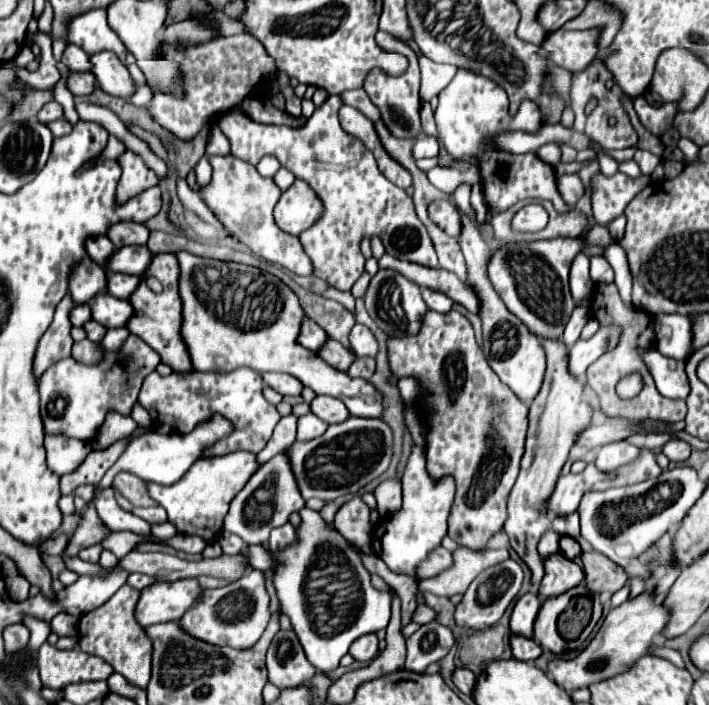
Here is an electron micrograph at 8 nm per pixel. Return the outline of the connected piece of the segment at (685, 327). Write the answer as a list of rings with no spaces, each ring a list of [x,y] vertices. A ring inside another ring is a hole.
[[[656,315],[656,349],[672,359],[686,359],[692,353],[692,319],[684,315]]]

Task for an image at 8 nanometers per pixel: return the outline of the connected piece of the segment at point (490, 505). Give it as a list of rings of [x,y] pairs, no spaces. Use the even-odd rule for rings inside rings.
[[[456,309],[448,313],[428,311],[418,335],[404,339],[388,339],[390,367],[396,377],[414,375],[424,385],[422,405],[424,421],[428,423],[426,459],[428,473],[434,479],[452,475],[456,479],[456,499],[448,517],[448,535],[460,545],[480,549],[488,539],[498,533],[506,521],[508,493],[518,477],[520,461],[524,455],[524,441],[528,431],[528,407],[504,385],[490,369],[482,349],[476,345],[472,323]]]

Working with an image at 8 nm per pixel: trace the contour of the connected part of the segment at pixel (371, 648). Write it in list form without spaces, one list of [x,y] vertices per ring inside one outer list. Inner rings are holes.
[[[364,635],[360,637],[356,643],[352,643],[350,647],[350,655],[356,659],[356,661],[372,661],[376,655],[378,655],[378,637],[376,635]]]

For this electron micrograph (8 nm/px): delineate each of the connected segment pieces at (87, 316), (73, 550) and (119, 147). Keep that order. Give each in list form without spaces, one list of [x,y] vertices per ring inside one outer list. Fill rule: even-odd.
[[[76,305],[70,313],[70,321],[74,327],[84,327],[84,323],[88,323],[90,319],[92,319],[90,305]]]
[[[86,505],[84,513],[82,513],[82,521],[80,521],[76,533],[70,537],[62,555],[76,557],[82,547],[90,547],[94,543],[100,543],[106,537],[106,533],[108,533],[108,527],[100,521],[94,505]]]
[[[110,137],[104,153],[100,153],[100,159],[118,159],[120,153],[124,153],[124,151],[126,151],[126,147],[116,137]]]

